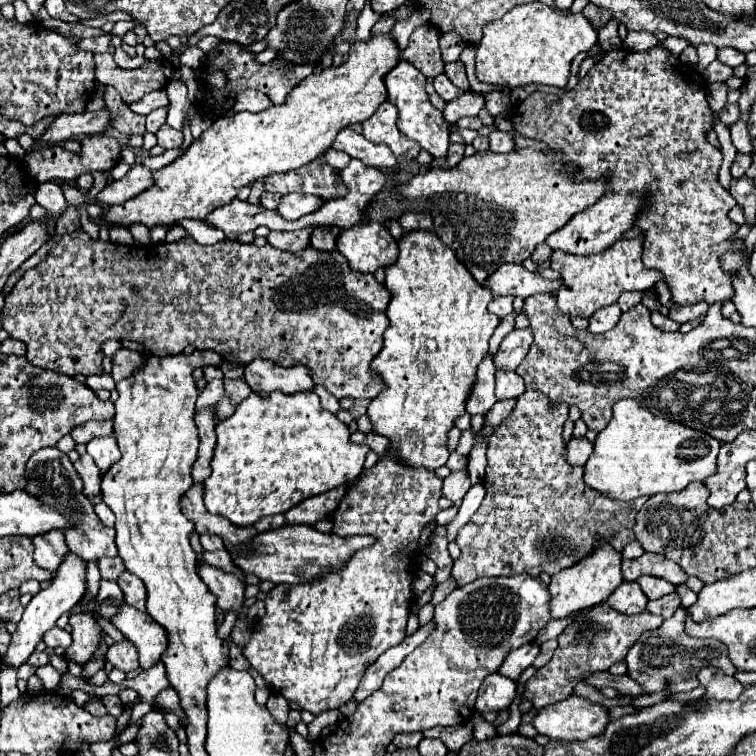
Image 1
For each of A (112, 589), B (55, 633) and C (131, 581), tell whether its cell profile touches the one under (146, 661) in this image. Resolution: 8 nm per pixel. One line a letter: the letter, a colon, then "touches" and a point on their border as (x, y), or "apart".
A: touches (116, 611)
B: apart
C: touches (135, 607)

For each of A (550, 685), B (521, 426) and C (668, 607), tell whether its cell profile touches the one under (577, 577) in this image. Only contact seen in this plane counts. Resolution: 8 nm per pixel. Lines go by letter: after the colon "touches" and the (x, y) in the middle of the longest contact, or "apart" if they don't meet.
A: touches (590, 608)
B: touches (589, 555)
C: apart

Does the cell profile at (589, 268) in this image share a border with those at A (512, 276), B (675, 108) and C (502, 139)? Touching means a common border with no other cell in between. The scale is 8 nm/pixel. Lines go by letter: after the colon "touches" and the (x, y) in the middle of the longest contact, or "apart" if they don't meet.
A: touches (560, 286)
B: touches (643, 261)
C: apart

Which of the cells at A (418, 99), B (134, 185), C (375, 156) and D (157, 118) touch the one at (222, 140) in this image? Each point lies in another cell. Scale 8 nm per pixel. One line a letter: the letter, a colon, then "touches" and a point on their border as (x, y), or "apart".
A: touches (385, 77)
B: touches (139, 193)
C: touches (338, 133)
D: apart

